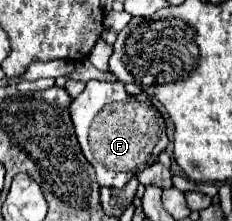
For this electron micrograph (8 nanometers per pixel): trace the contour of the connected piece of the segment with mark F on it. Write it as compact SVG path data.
M100 80L86 82L84 92L72 102L72 122L76 128L76 136L78 136L82 154L94 166L98 184L106 186L106 188L122 188L124 184L128 184L132 178L138 176L140 170L144 170L146 166L156 162L160 152L166 150L166 146L170 142L166 136L164 118L158 112L158 108L148 102L138 100L136 96L130 96L124 90L122 82L100 82Z

